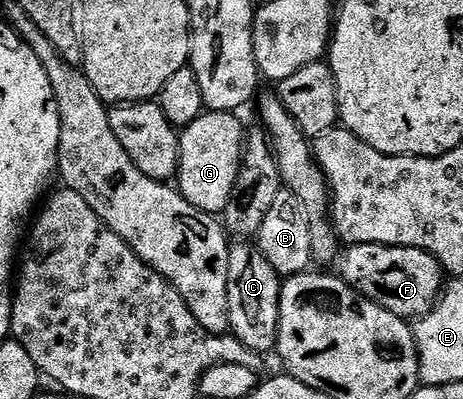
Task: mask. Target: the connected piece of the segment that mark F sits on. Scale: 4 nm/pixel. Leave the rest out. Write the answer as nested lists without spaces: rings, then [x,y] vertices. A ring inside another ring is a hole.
[[[352,243],[338,256],[337,271],[354,291],[408,321],[428,315],[445,286],[443,266],[429,253],[412,247]]]

